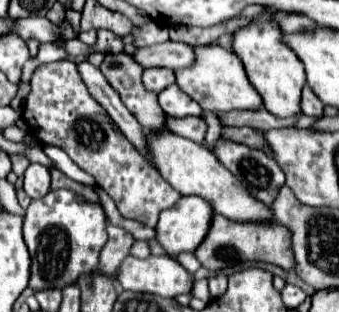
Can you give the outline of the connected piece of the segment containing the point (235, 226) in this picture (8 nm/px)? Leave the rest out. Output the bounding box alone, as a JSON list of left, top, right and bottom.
[196,215,296,271]

